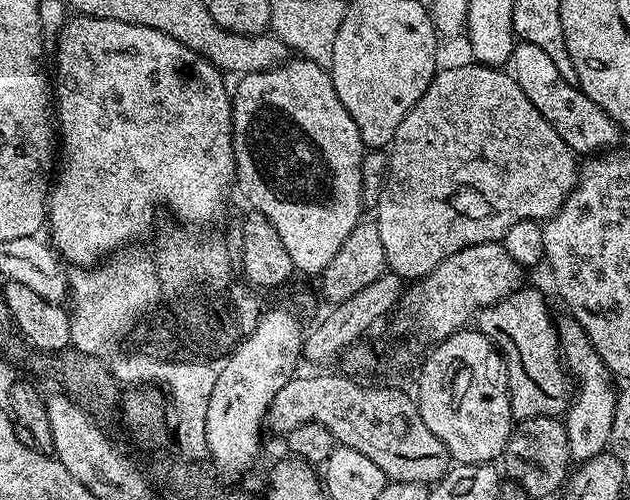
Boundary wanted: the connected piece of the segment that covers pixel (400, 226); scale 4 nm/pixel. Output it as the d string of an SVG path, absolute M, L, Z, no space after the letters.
M468 61L465 65L440 68L426 87L425 93L418 99L417 105L409 113L405 113L401 125L397 125L394 139L389 144L386 183L380 195L379 204L373 211L375 214L373 222L377 233L381 233L381 245L385 248L387 270L392 271L404 281L423 279L429 273L433 273L433 269L437 269L437 265L441 265L445 257L453 257L453 253L461 249L482 243L500 242L505 237L505 233L509 233L512 225L517 225L517 221L550 219L552 215L558 213L574 189L579 177L579 169L580 164L577 162L575 152L569 149L569 145L565 145L565 141L561 141L557 129L553 129L553 125L549 125L545 117L541 117L541 113L534 108L532 101L522 92L510 72L473 61Z

